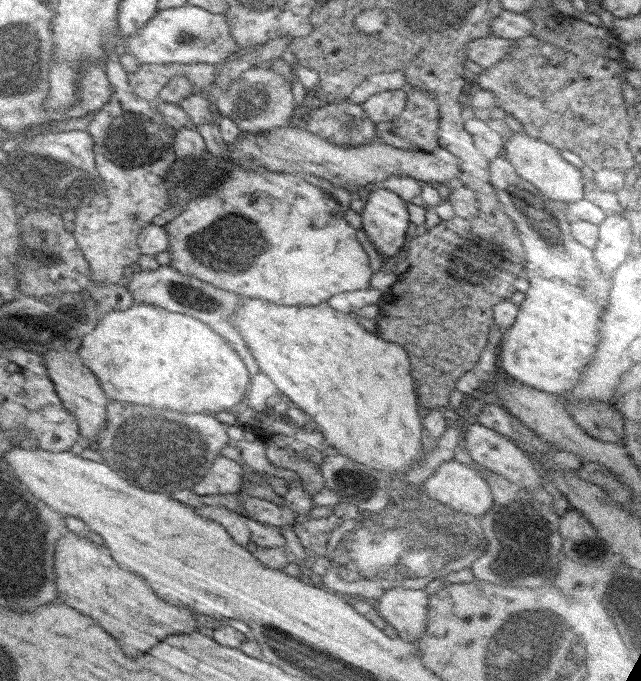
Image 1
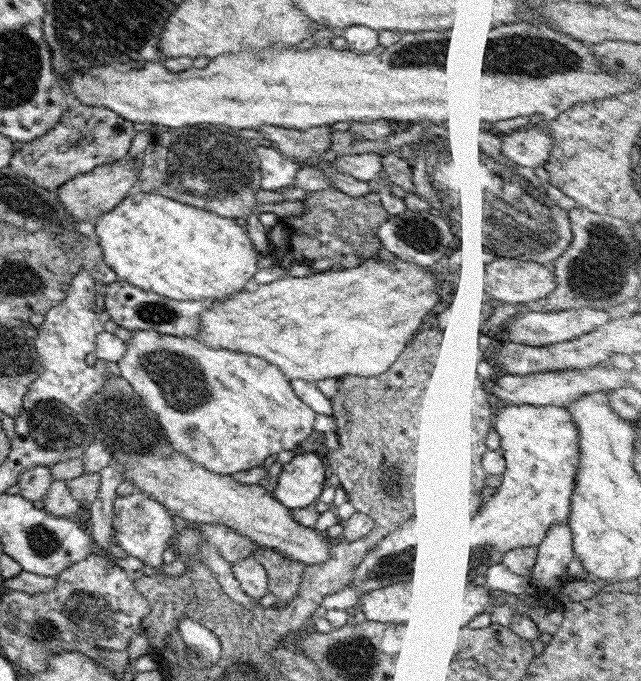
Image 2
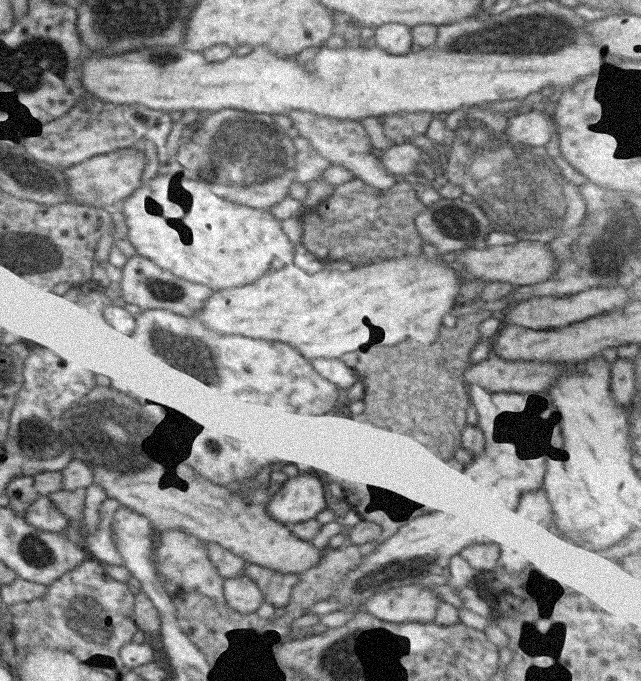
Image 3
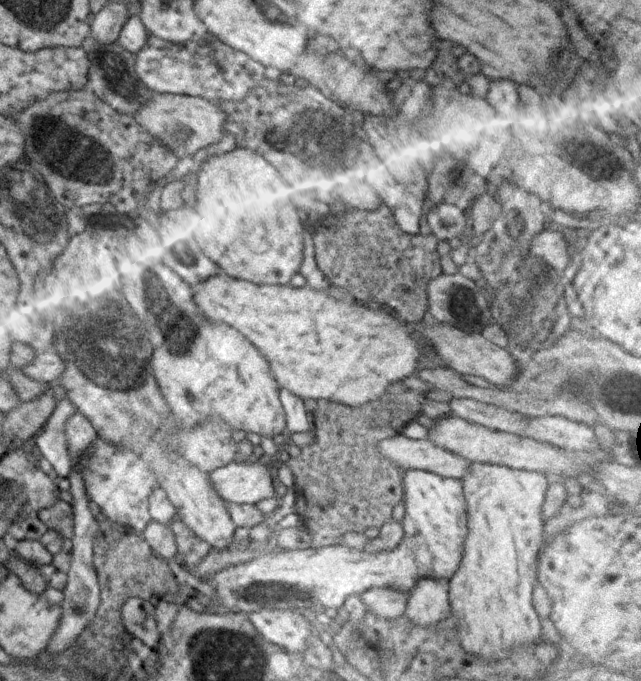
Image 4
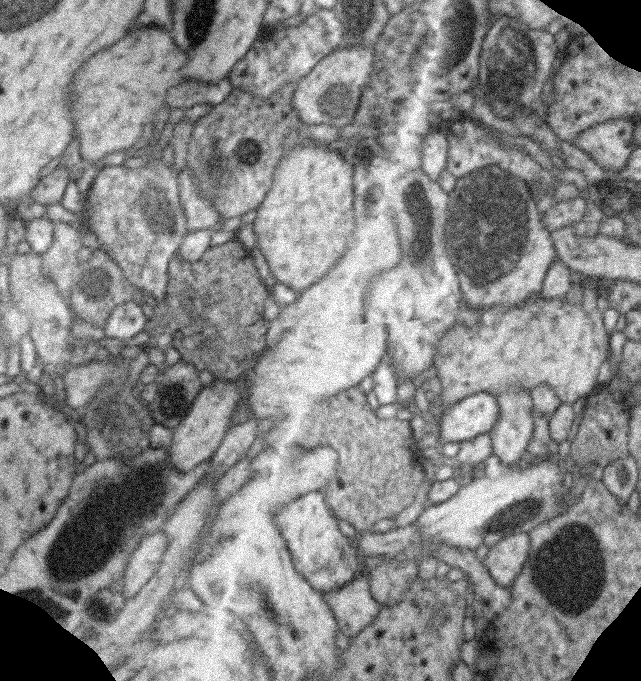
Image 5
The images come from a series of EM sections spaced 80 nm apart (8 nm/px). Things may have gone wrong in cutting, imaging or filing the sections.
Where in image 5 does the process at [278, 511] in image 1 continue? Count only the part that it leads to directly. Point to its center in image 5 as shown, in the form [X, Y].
[128, 320]

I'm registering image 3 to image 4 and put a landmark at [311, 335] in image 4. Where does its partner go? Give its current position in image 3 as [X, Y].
[317, 307]

